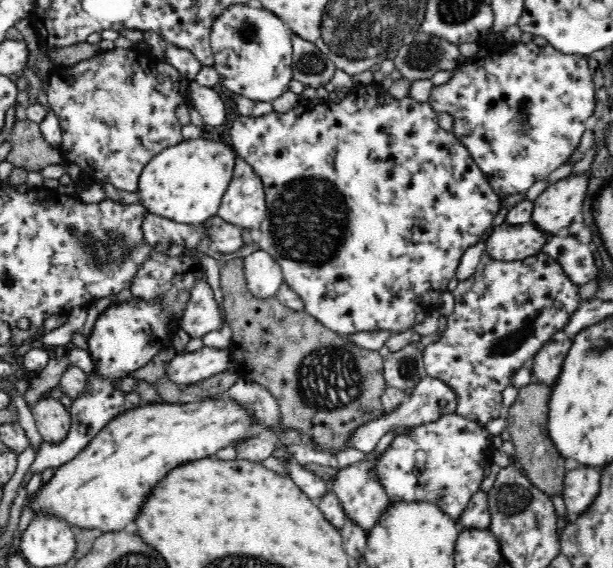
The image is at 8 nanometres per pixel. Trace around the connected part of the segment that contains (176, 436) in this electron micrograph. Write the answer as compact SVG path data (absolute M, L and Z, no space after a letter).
M204 399L202 401L190 402L187 404L177 403L156 403L129 406L129 408L122 413L119 413L100 433L88 443L88 445L70 461L59 465L54 469L54 473L46 483L38 487L38 491L34 491L34 495L30 495L28 500L26 498L26 507L33 513L32 522L39 519L56 520L56 522L66 523L72 525L74 530L80 531L95 531L102 534L110 534L123 531L130 528L130 523L136 519L136 511L140 511L140 499L144 499L144 491L148 491L148 487L152 487L152 483L156 483L156 479L160 479L160 475L166 475L172 467L176 467L176 463L188 461L188 459L202 459L204 455L214 455L219 449L230 446L234 441L245 437L245 432L253 425L252 415L232 400L218 401L215 399Z

